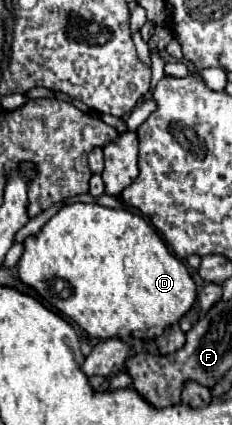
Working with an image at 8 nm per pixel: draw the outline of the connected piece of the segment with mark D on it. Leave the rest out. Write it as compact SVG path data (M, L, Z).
M69 204L61 208L37 236L25 238L25 252L19 260L19 278L43 300L75 320L87 334L107 338L157 338L167 326L177 324L195 304L197 288L185 264L169 252L155 228L131 210L113 210L91 204Z

